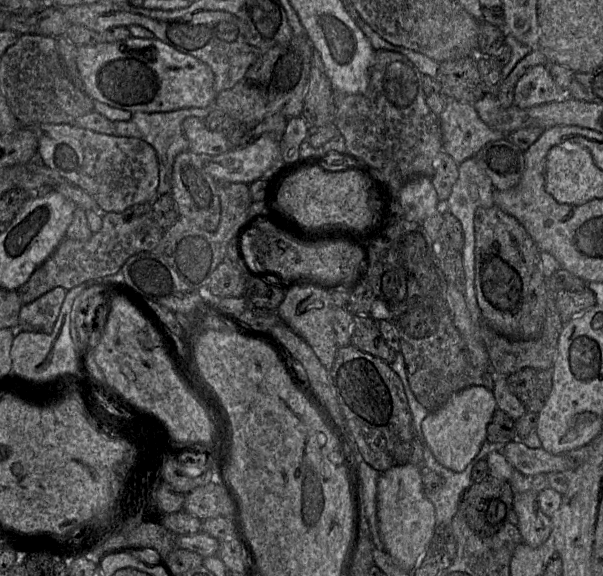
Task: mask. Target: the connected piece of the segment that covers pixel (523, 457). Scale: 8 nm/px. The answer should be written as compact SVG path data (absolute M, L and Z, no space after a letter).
M519 439L498 446L497 449L515 470L528 478L540 473L569 473L571 471L570 463L565 455L553 455L541 447L531 449Z

